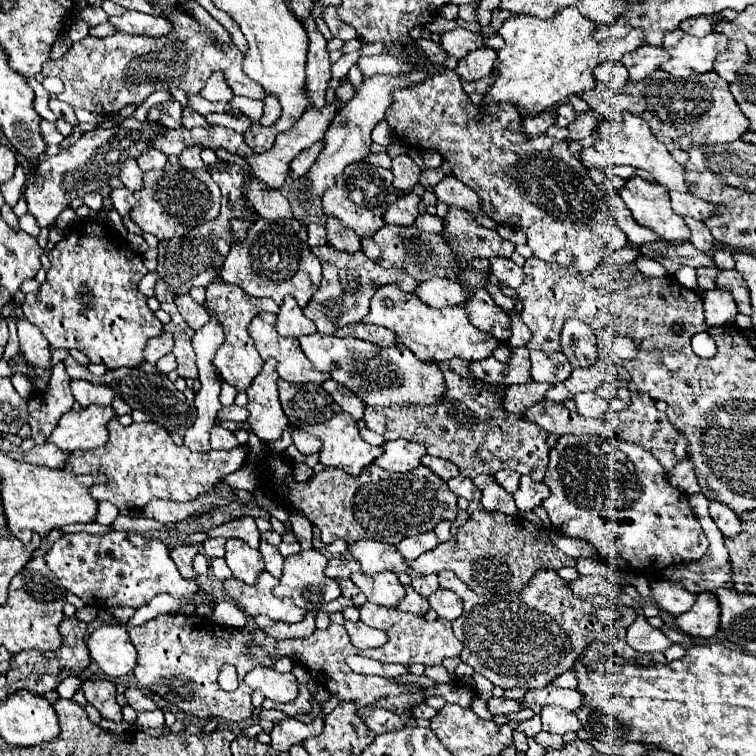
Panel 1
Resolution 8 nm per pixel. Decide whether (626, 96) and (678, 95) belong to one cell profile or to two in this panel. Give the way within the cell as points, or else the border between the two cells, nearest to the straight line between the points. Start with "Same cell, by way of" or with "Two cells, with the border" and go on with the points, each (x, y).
Same cell, by way of (651, 91)

